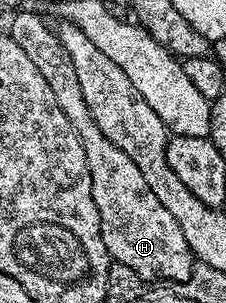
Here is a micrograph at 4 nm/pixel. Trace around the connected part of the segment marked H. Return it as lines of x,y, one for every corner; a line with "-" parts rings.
63,58
59,64
41,65
41,70
46,75
47,82
51,84
55,92
55,102
60,106
60,110
71,120
72,126
76,129
82,139
84,150
87,152
87,162
91,172
92,192
95,196
96,206
99,208
100,222
104,245
115,265
122,265
134,271
142,282
148,280
185,280
189,281
196,267
196,257
189,244
189,238
182,229
179,222
164,206
162,197
150,189
144,174
140,174
140,166
132,162
124,150
120,150
109,138
96,126
88,106
84,102
84,94
80,88
80,82
76,76
76,70
69,59

